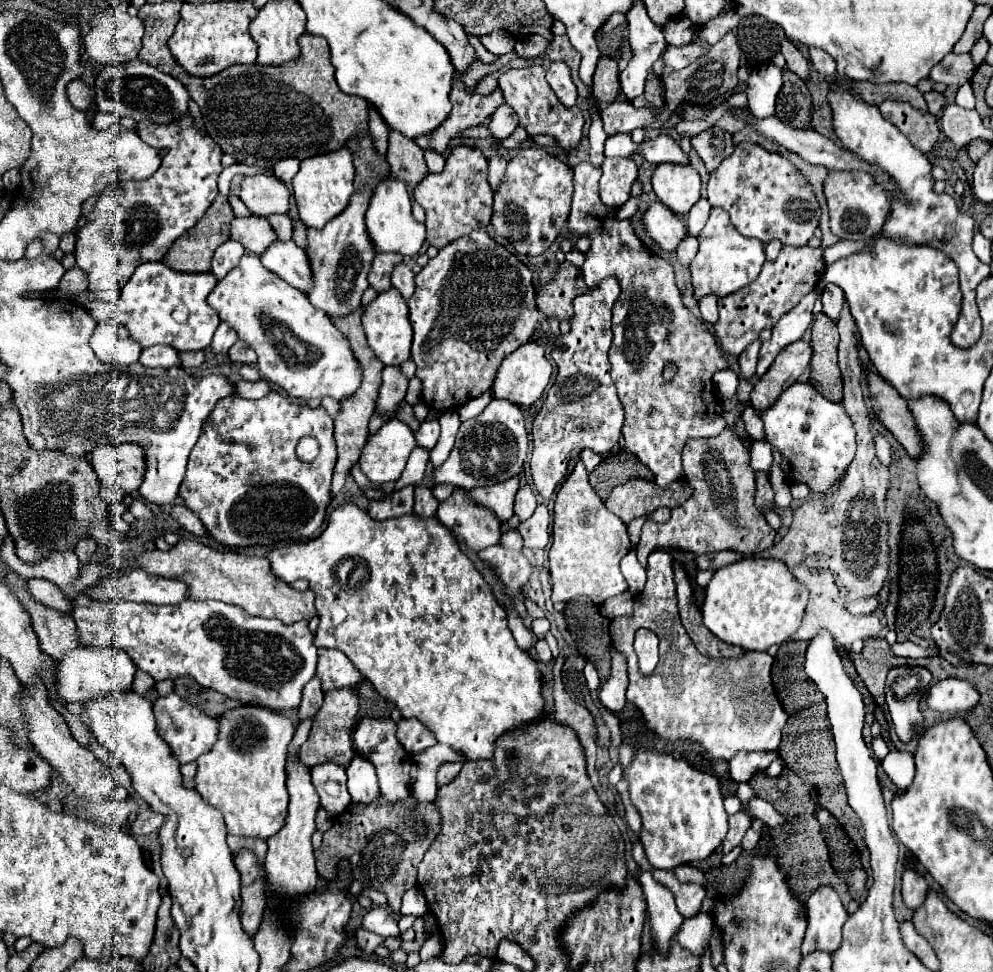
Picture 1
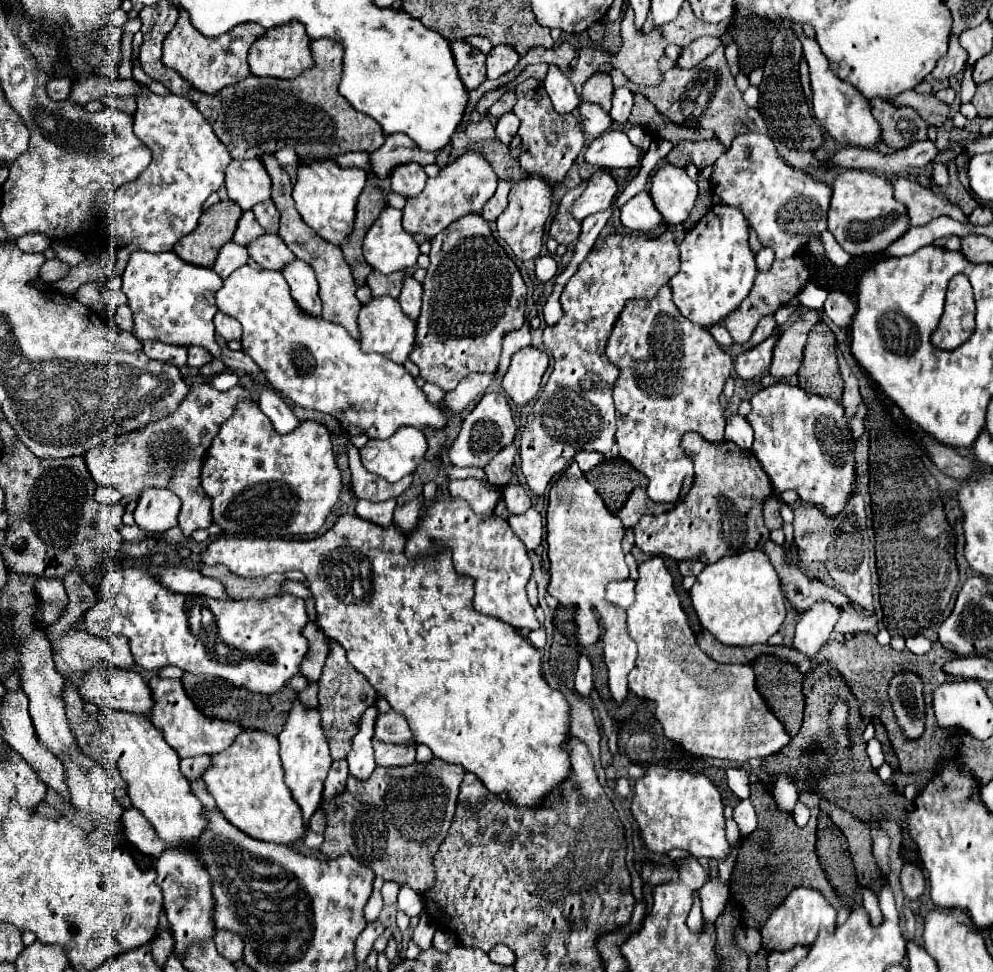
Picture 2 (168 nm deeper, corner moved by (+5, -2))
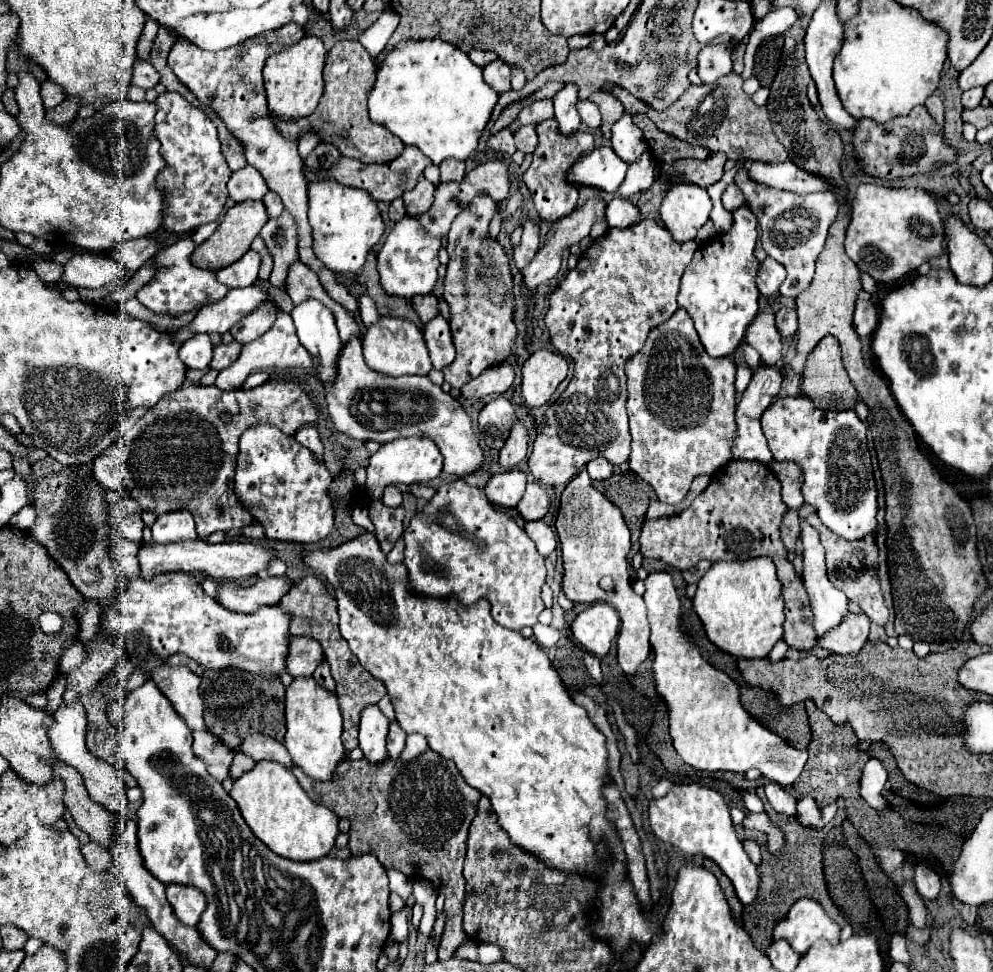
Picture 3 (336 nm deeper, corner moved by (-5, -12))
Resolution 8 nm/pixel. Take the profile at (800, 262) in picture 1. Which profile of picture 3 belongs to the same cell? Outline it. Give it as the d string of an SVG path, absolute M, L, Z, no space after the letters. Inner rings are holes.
M780 292L768 296L768 304L764 306L764 310L760 310L760 314L746 328L744 340L760 352L764 364L780 368L782 366L782 340L776 332L774 310L772 310L772 306L778 298L780 298Z

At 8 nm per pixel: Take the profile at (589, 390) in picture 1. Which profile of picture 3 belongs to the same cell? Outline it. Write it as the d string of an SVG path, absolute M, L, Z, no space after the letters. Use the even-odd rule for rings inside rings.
M646 218L626 230L608 228L606 236L594 240L594 244L582 254L580 264L568 272L566 280L550 296L550 308L546 312L546 328L550 332L550 342L560 354L574 360L574 378L560 398L548 406L544 422L536 434L532 454L528 458L528 468L532 476L546 486L564 486L586 464L598 456L606 458L610 464L620 466L630 456L630 432L626 416L626 374L624 360L642 348L648 332L662 324L678 310L678 286L680 278L690 264L698 244L676 242L666 228L658 226L654 220Z

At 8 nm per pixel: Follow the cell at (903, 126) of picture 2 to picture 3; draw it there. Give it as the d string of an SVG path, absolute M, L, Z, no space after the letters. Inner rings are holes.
M918 106L908 116L894 118L884 124L860 120L858 128L854 130L854 146L862 158L864 170L882 178L904 178L918 172L926 174L934 166L954 160L954 150L946 146L944 134L928 114L926 106Z

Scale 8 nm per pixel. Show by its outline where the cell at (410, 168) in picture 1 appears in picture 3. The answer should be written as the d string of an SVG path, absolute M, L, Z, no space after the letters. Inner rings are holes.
M424 176L418 180L416 188L410 190L410 192L404 192L404 206L406 206L406 212L410 216L420 216L424 214L430 204L432 204L432 194L434 194L434 184L430 184Z

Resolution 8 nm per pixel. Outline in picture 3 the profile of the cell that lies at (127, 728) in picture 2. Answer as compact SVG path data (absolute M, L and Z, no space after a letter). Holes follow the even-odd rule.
M168 884L166 898L182 924L192 928L198 926L200 916L206 910L206 896L200 888L184 884Z

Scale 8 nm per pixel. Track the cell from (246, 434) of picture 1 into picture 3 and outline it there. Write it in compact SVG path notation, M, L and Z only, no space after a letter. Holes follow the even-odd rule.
M254 424L248 426L240 436L240 452L236 456L236 472L234 472L234 494L242 504L242 508L250 512L252 520L264 528L266 538L300 542L300 544L312 544L324 540L334 526L334 500L330 498L332 482L334 474L326 468L326 464L320 462L310 448L302 446L276 426Z

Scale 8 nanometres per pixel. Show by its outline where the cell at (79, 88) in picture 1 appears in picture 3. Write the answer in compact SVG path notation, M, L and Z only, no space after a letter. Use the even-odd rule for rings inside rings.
M48 80L48 82L44 82L42 84L42 100L44 100L44 106L46 108L56 108L64 98L66 98L66 92L64 92L64 88L60 86L60 84L56 84L56 82L52 82L52 80Z

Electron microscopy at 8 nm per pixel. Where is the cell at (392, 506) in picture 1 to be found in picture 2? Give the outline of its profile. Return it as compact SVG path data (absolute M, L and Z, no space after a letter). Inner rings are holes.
M358 500L356 514L368 522L374 522L382 528L388 528L392 524L392 512L396 508L396 500L384 500L384 502L370 502L370 500Z

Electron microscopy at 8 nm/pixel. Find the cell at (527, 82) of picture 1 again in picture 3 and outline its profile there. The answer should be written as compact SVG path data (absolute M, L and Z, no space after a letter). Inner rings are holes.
M556 118L540 122L536 126L536 134L538 134L538 146L534 150L532 166L524 172L524 184L534 198L540 218L554 222L570 214L578 204L578 188L568 180L568 174L582 156L594 150L594 138L590 132L584 132L584 130L576 130L570 136L562 134L556 124Z

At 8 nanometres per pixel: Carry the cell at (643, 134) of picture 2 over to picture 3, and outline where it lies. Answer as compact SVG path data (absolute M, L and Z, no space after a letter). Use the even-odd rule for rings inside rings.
M644 150L640 154L640 158L636 158L630 164L630 170L626 174L626 180L618 188L618 194L622 194L624 198L628 198L628 196L632 196L636 192L648 190L654 184L654 168L656 168L656 162L654 162L652 152L650 150Z

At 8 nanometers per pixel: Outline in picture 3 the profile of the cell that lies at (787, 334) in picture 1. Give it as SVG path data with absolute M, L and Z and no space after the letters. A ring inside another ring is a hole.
M762 364L758 366L754 372L752 372L752 380L748 384L748 388L744 390L740 402L738 402L738 408L736 408L736 426L738 426L738 436L734 440L734 448L732 448L732 458L740 458L740 460L758 460L758 462L764 462L764 464L770 464L772 460L772 454L770 454L770 448L766 444L766 436L762 434L762 428L760 428L760 418L764 414L764 410L774 402L778 390L780 390L780 384L782 384L782 376L778 372L776 366L770 366L770 364Z

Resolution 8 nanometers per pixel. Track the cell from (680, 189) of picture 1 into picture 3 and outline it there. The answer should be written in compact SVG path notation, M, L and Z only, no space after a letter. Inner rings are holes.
M674 184L660 206L664 226L674 240L686 242L696 238L696 232L708 222L712 200L708 192L696 184Z

